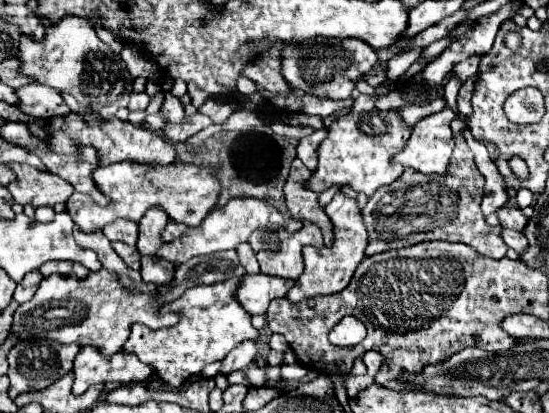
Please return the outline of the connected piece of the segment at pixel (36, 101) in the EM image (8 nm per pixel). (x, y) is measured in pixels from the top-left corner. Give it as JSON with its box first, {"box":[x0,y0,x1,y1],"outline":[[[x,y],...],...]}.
{"box":[17,83,71,119],"outline":[[[29,83],[21,89],[17,89],[17,95],[21,99],[19,109],[37,119],[51,119],[57,115],[67,115],[71,111],[65,105],[61,93],[57,93],[55,89],[49,89],[45,85]]]}

